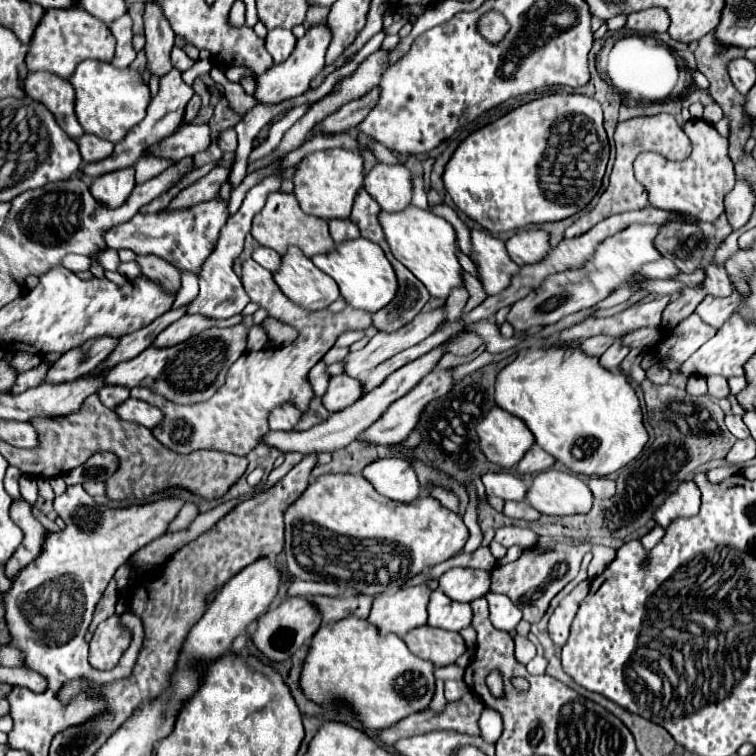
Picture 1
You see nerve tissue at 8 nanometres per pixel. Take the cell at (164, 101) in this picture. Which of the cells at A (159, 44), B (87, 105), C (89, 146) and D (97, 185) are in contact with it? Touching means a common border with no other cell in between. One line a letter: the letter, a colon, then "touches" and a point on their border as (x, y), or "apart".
A: touches (166, 73)
B: touches (137, 124)
C: touches (103, 158)
D: touches (111, 171)

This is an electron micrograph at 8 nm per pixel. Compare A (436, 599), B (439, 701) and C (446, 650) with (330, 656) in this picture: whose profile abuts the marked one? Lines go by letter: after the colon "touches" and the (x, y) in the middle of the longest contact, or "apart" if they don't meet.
A: apart
B: touches (433, 693)
C: touches (417, 655)

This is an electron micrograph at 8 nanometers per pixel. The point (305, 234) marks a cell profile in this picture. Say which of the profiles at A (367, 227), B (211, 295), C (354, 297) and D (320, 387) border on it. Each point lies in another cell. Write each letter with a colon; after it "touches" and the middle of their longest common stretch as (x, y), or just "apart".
A: apart
B: touches (260, 209)
C: touches (324, 253)
D: apart

